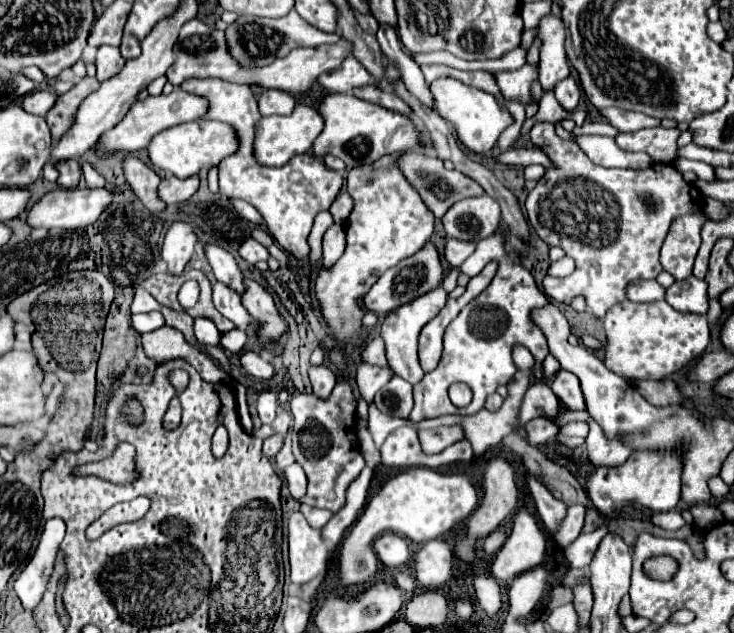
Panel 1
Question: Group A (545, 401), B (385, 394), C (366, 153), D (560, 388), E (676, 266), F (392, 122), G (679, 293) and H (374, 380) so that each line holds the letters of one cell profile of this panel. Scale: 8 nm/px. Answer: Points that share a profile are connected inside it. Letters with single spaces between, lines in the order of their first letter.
A
B
C F
D
E
G
H

